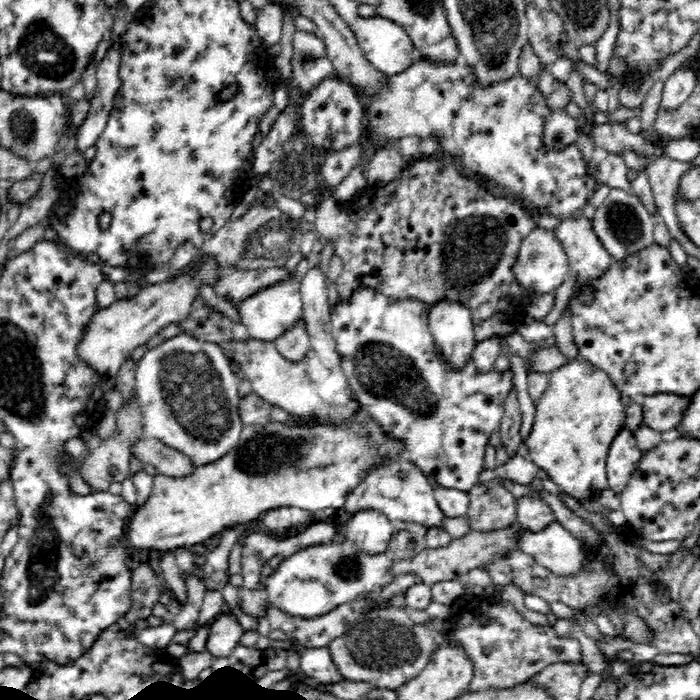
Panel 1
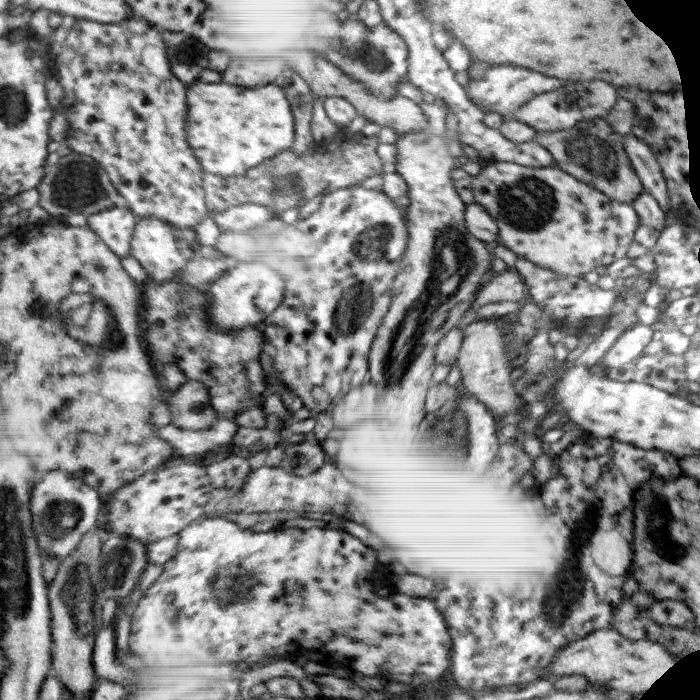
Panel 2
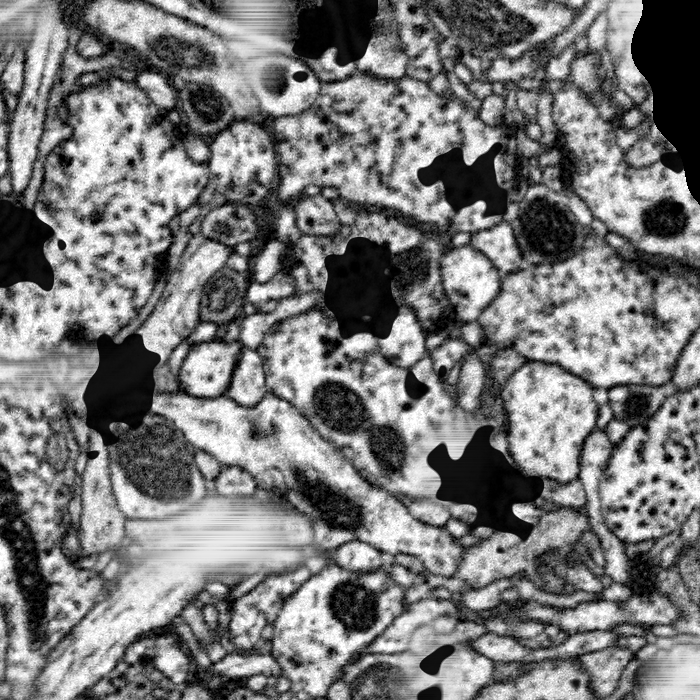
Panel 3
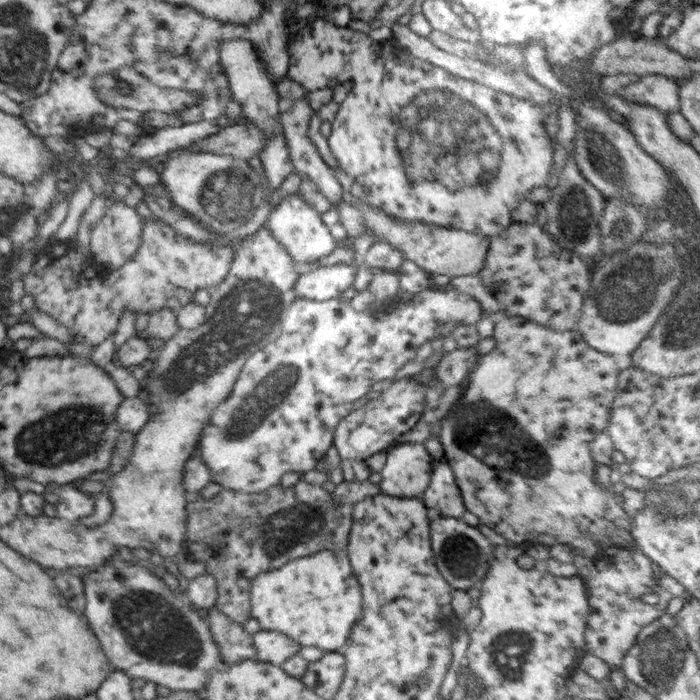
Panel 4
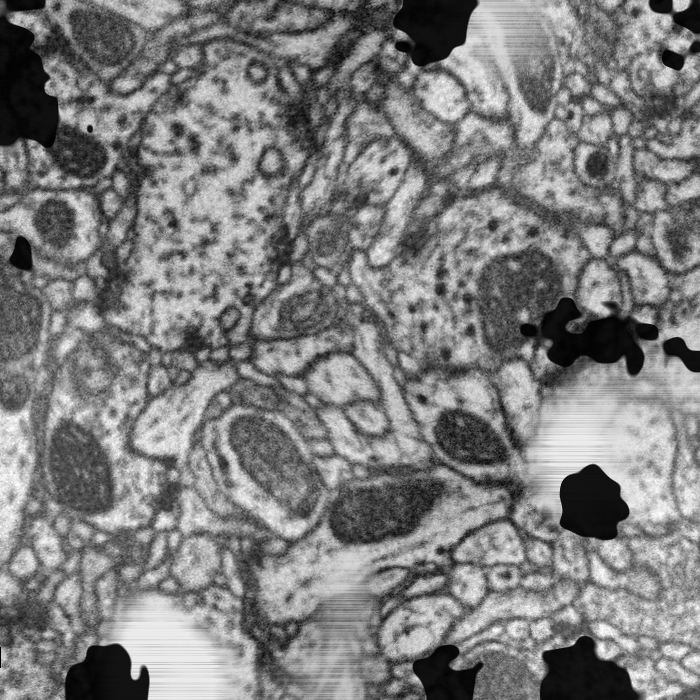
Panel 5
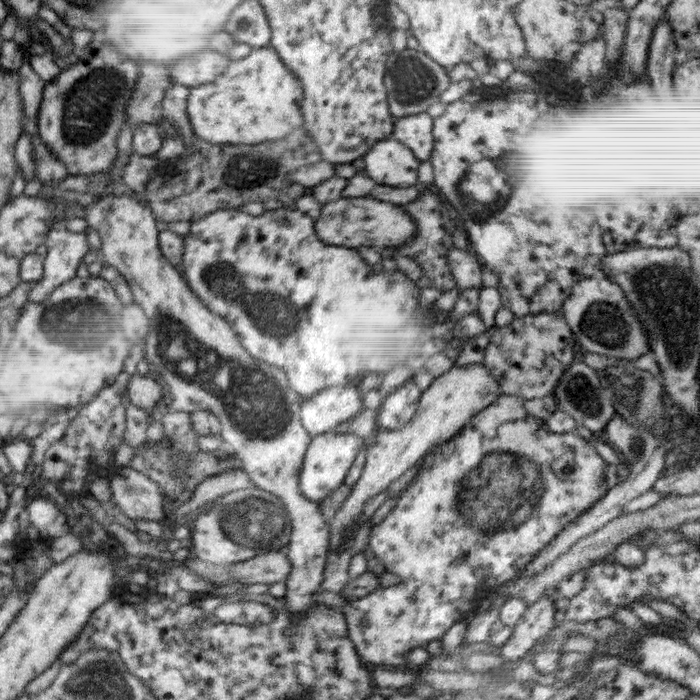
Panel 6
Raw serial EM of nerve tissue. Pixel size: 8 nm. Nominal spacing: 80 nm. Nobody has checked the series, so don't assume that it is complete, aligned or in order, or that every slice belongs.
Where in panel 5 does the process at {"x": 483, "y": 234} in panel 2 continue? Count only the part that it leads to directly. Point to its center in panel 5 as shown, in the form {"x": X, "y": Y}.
{"x": 466, "y": 581}

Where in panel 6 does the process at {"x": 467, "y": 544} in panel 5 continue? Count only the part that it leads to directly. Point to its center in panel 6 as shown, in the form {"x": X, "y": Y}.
{"x": 199, "y": 356}

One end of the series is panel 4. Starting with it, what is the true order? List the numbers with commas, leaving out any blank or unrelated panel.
4, 6, 2, 3, 1, 5

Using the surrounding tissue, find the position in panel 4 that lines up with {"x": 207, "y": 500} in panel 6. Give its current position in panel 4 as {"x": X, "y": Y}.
{"x": 183, "y": 229}

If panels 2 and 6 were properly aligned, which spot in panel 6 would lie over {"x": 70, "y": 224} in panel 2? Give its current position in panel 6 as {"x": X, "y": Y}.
{"x": 443, "y": 110}

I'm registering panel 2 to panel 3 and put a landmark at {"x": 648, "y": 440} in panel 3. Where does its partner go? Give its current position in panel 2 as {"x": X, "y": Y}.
{"x": 213, "y": 31}

